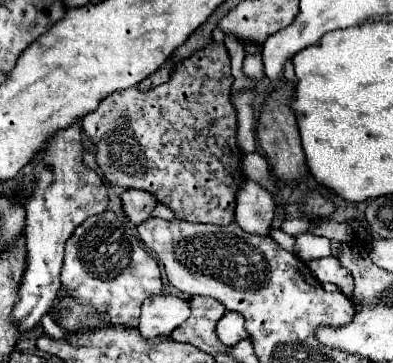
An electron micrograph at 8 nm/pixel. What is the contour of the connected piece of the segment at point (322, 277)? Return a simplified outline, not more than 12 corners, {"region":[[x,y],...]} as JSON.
{"region":[[337,257],[309,263],[313,275],[331,281],[353,301],[353,277]]}

